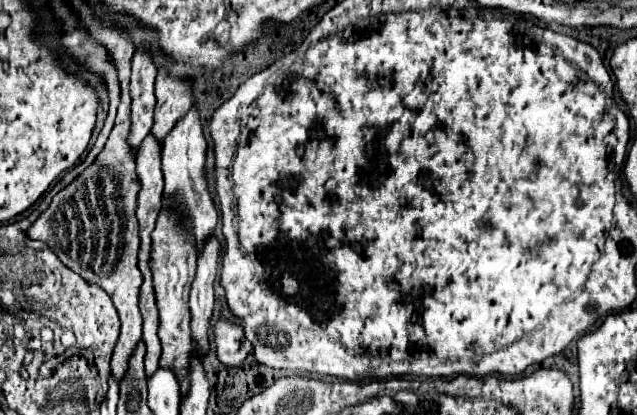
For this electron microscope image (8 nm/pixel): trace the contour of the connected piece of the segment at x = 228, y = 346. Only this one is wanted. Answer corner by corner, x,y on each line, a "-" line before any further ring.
217,322
215,326
215,346
217,346
217,358
225,366
241,366
251,352
249,340
245,338
239,324
231,322

